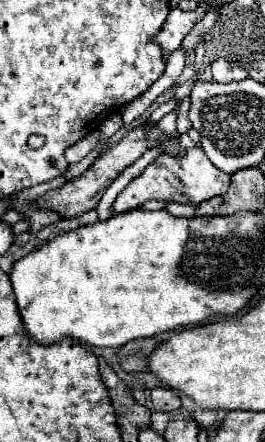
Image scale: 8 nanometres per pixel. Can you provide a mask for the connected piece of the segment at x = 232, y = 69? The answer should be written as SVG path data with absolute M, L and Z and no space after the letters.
M215 59L211 63L211 71L213 71L213 79L219 83L229 83L229 81L243 81L247 79L247 71L235 63L229 63L225 59Z

